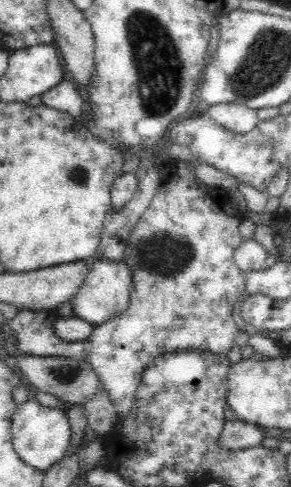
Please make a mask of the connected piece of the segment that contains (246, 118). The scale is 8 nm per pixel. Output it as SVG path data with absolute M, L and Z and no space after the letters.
M220 103L202 108L215 123L223 125L234 133L249 133L257 127L257 111L238 103Z

